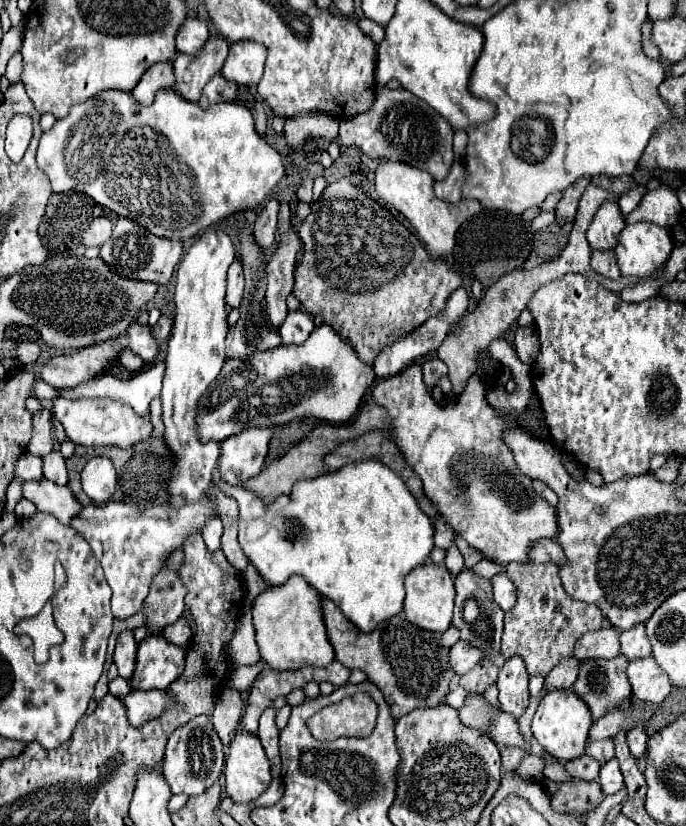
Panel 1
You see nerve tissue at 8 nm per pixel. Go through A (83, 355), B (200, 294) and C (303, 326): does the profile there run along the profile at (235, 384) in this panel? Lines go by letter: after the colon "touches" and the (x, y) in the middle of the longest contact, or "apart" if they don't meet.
A: apart
B: touches (197, 410)
C: touches (299, 344)

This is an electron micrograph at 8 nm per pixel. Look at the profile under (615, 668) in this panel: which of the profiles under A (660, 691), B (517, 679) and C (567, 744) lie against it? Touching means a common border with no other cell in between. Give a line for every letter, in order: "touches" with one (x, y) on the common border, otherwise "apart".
A: touches (628, 679)
B: apart
C: touches (584, 702)

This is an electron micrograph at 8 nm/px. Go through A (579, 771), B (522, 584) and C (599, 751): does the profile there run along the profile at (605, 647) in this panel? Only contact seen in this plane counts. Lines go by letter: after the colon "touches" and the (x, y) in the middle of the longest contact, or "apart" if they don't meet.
A: apart
B: touches (582, 636)
C: apart

